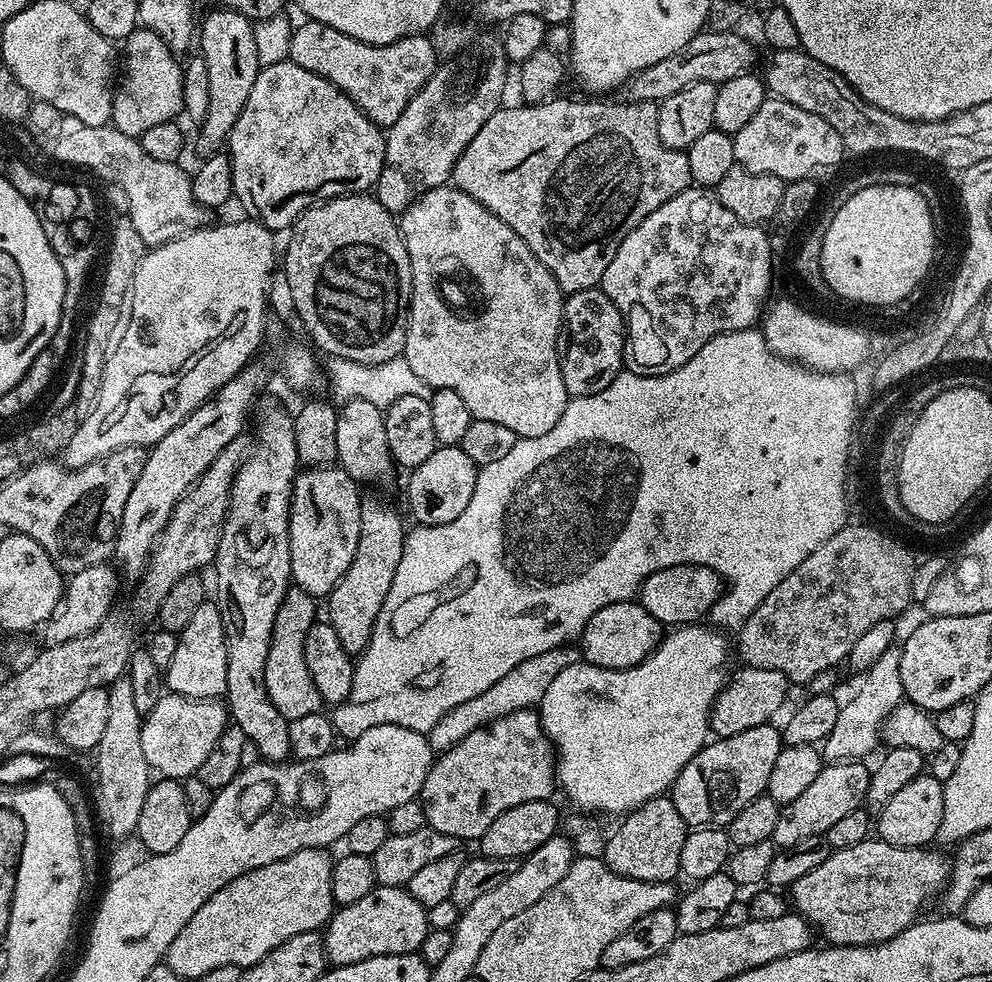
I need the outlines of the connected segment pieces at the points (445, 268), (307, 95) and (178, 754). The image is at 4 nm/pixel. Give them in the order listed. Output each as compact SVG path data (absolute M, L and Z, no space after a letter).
M455 186L435 188L426 194L419 196L413 204L404 212L399 213L398 223L400 233L406 242L406 254L410 254L410 274L412 275L412 297L408 303L408 325L406 326L406 342L404 343L403 358L410 364L415 374L422 378L422 382L429 385L432 390L454 390L462 402L466 402L466 410L474 420L486 422L499 422L514 430L518 438L538 438L538 434L546 434L551 430L554 422L562 418L562 410L566 410L570 399L566 386L562 382L562 370L560 369L560 347L562 344L562 329L564 326L564 302L565 293L560 290L560 283L552 277L550 270L538 262L538 258L490 210L486 210L470 194Z
M289 59L282 60L276 65L261 67L258 78L250 90L250 98L246 98L246 106L243 107L242 114L239 114L237 122L234 123L234 128L230 130L226 143L226 151L232 167L232 190L235 199L237 201L240 199L241 206L248 211L245 213L251 219L260 221L267 228L273 230L291 229L292 223L307 208L313 208L314 205L322 204L325 200L333 200L335 196L364 194L375 189L376 179L382 174L384 165L384 138L385 133L377 128L374 122L370 122L370 118L366 118L366 114L362 114L362 110L358 110L358 106L354 106L354 102L350 102L350 98L346 98L346 94L338 91L326 78L322 78L310 70L302 70L302 66L292 63Z
M175 694L161 695L158 706L146 713L140 725L142 754L146 754L146 762L153 773L160 772L156 774L183 782L195 776L229 723L228 709L219 699L195 700Z

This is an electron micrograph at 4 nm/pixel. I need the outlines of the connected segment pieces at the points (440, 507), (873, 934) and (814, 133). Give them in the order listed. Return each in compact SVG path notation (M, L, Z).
M438 446L434 450L434 454L430 454L430 458L426 458L426 462L422 462L422 466L411 469L409 475L412 477L408 480L408 508L412 511L413 518L416 519L415 523L421 525L454 522L454 518L458 518L458 514L462 514L462 510L466 510L471 496L474 495L477 471L478 466L459 446Z
M869 838L858 842L858 846L846 846L829 851L826 862L810 874L802 874L798 882L790 886L790 904L799 915L813 925L817 933L825 936L829 945L866 946L881 944L917 923L924 903L931 896L939 897L948 882L950 860L946 855L935 852L935 847L903 848L890 846L890 842Z
M766 98L758 106L758 114L734 133L732 141L739 167L777 176L785 182L815 177L815 172L834 167L846 156L842 138L838 138L838 130L830 122L818 118L818 114L810 114L810 110L802 110L802 106L775 98Z

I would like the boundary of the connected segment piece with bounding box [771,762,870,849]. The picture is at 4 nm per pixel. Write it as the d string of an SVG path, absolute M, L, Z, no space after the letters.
M828 762L823 770L814 778L814 783L794 802L783 805L778 814L778 823L774 825L772 843L777 849L794 846L794 842L802 842L802 838L824 836L850 810L861 807L868 795L869 765L864 762Z

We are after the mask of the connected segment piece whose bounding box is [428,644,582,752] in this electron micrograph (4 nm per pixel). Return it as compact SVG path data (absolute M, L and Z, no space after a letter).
M564 645L555 647L554 650L546 650L542 654L536 654L533 658L528 658L525 662L520 662L518 666L514 666L508 674L504 675L494 682L488 690L475 698L470 698L461 706L456 706L444 715L438 723L428 733L429 744L433 751L441 752L452 748L457 742L461 741L466 735L472 733L483 724L488 724L498 717L504 717L514 710L535 707L539 705L542 697L545 696L546 690L550 688L550 683L554 682L554 678L566 669L581 663L582 653L579 647L575 645Z

